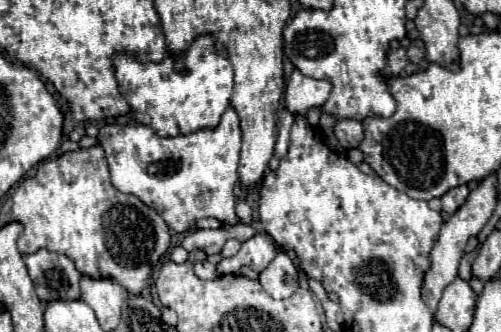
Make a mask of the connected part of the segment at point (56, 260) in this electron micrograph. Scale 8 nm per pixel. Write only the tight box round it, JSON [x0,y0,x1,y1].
[23,250,81,302]

